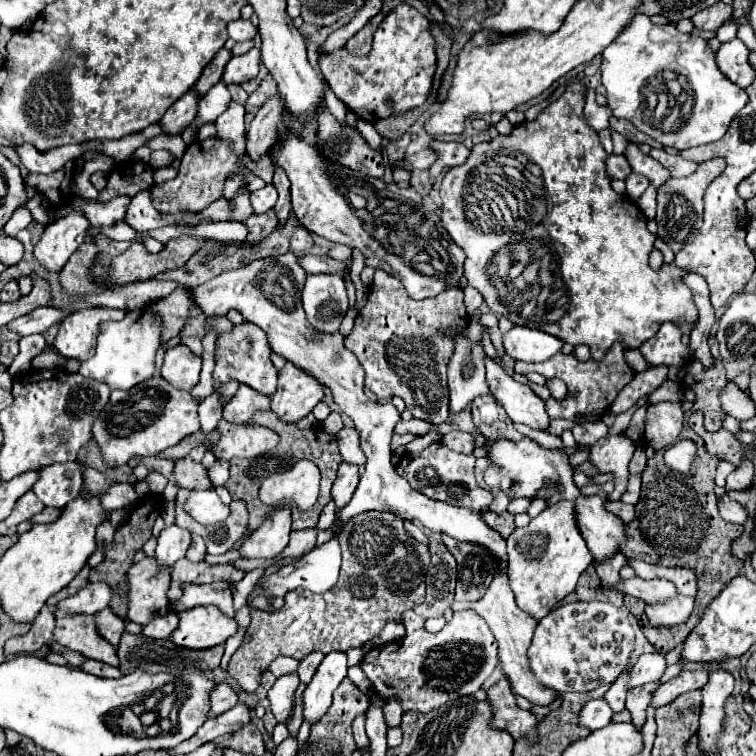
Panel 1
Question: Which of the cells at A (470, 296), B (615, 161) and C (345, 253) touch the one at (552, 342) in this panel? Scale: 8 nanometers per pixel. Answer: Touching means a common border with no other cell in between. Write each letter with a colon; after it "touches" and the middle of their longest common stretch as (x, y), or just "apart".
A: apart
B: apart
C: apart

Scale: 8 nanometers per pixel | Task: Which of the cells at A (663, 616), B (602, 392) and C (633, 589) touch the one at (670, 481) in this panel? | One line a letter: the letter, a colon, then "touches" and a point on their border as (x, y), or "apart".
A: touches (668, 625)
B: apart
C: touches (637, 598)

